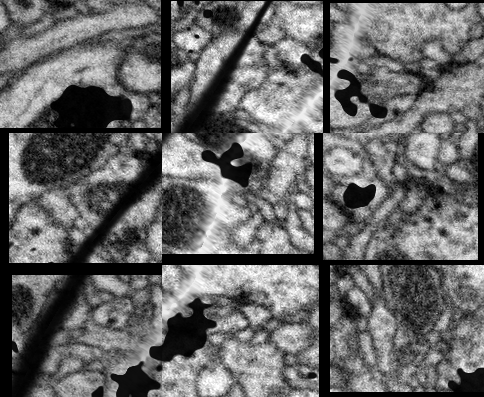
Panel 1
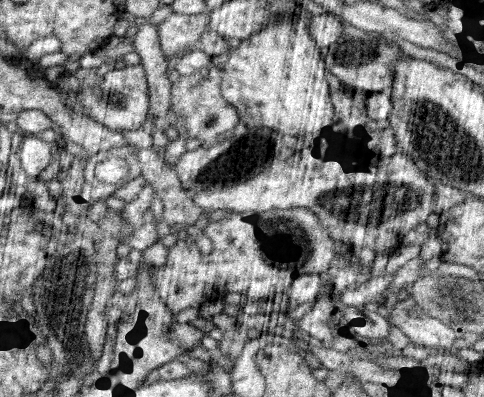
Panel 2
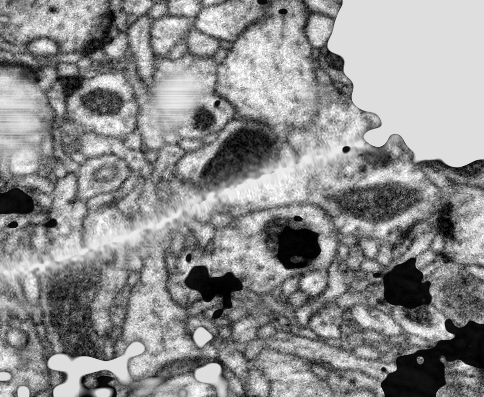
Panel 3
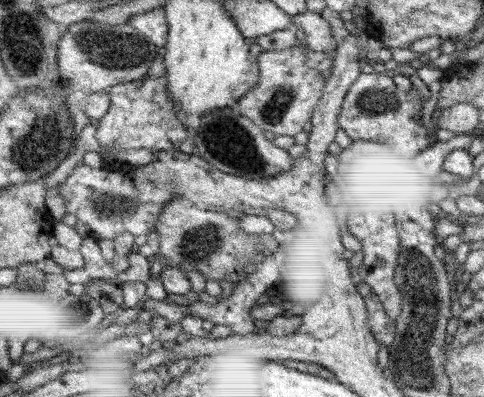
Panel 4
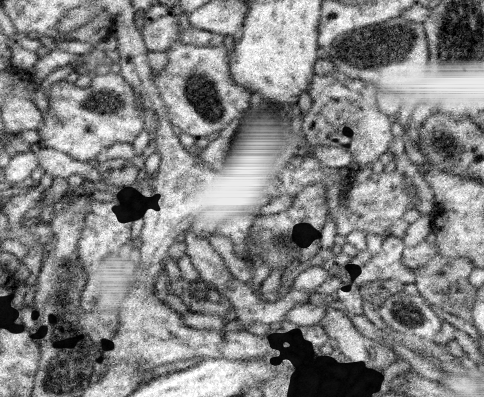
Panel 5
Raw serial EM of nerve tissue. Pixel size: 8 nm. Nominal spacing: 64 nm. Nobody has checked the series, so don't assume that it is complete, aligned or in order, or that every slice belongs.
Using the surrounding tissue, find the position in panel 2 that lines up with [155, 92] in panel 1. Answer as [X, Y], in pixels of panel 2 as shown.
[355, 91]

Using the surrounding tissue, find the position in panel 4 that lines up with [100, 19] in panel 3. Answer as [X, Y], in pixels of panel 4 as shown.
[376, 17]

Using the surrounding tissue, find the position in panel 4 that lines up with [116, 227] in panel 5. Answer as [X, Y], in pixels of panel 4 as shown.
[367, 227]

